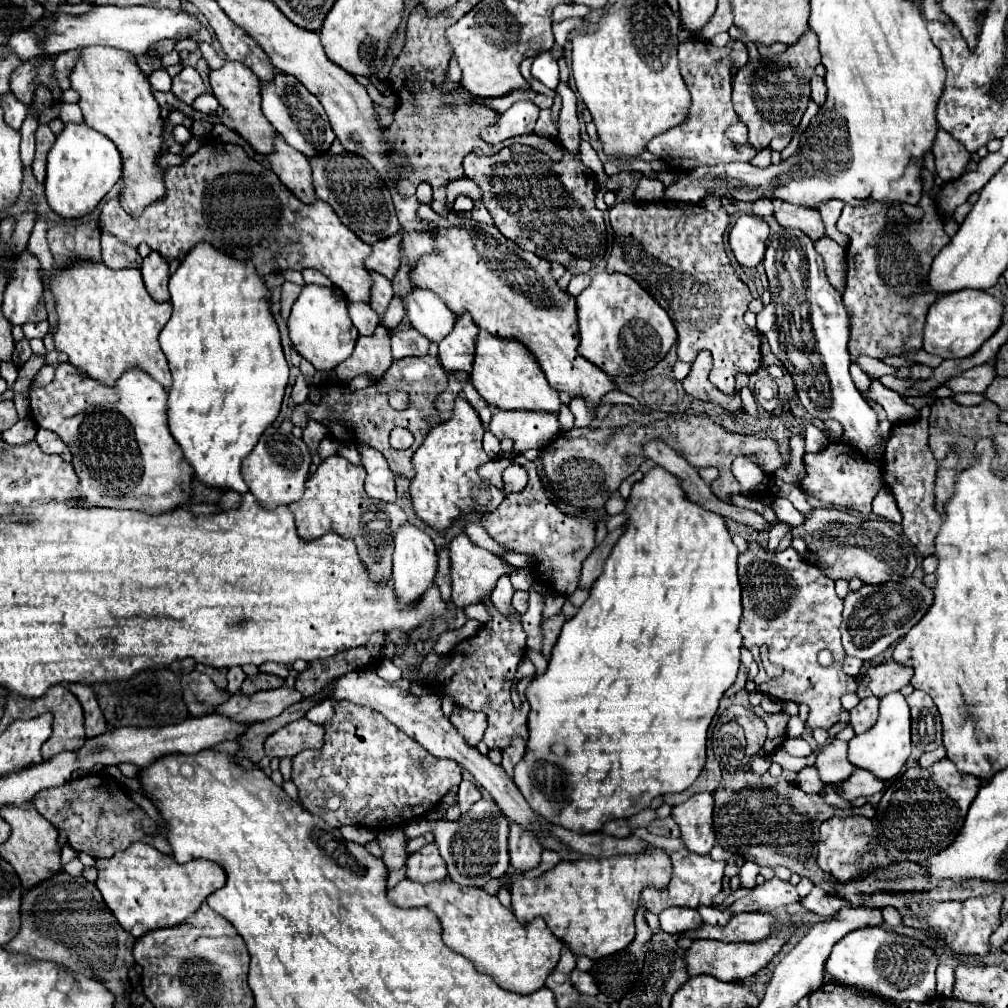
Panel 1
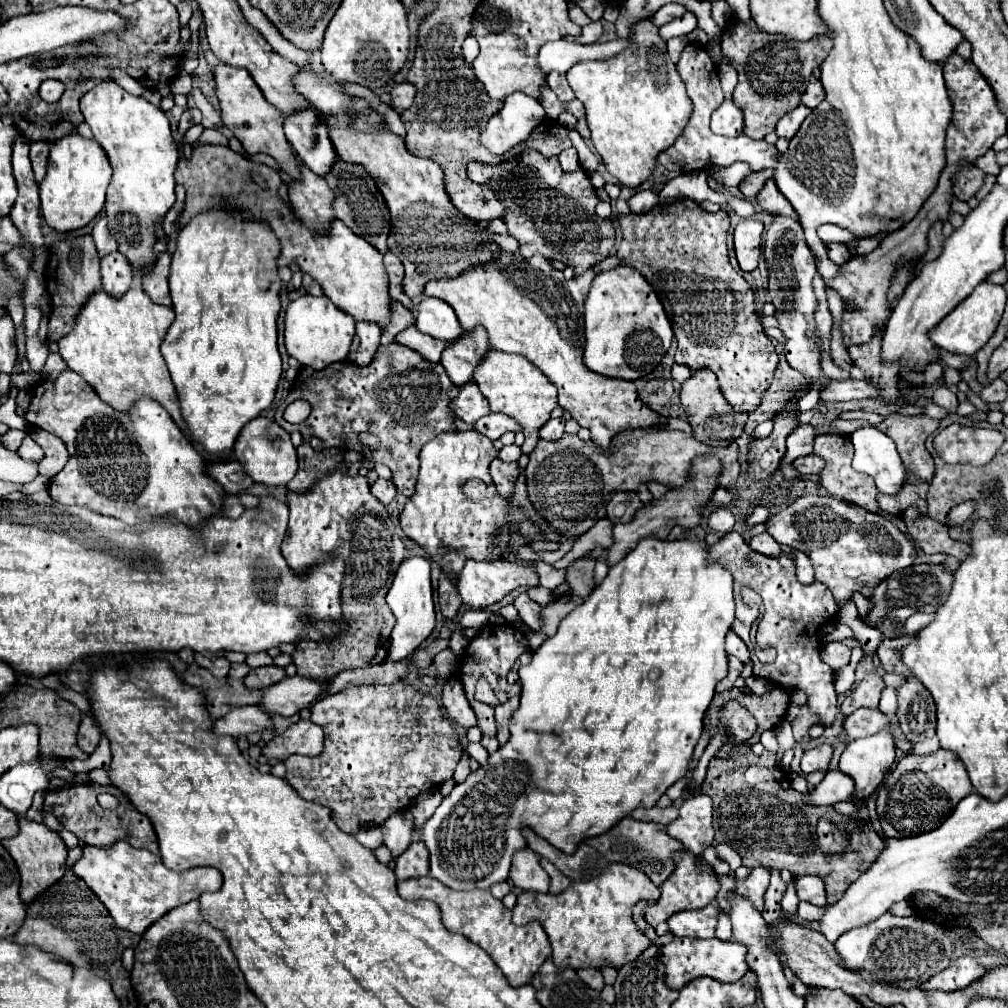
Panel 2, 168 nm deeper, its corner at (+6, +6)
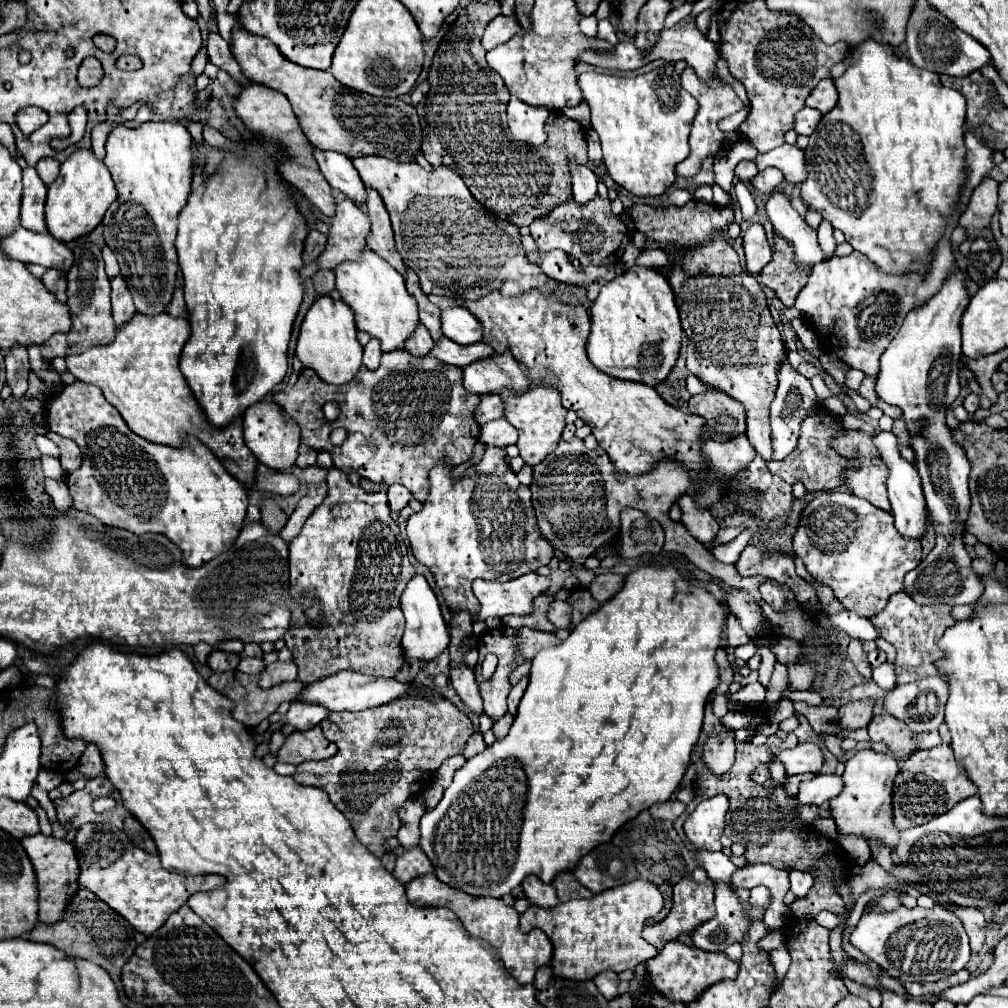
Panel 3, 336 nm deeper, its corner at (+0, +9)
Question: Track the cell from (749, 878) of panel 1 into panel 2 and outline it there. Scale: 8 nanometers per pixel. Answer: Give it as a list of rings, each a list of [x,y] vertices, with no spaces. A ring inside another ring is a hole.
[[[718,907],[718,925],[716,925],[716,937],[722,941],[730,941],[732,939],[732,923],[726,911],[722,911]]]

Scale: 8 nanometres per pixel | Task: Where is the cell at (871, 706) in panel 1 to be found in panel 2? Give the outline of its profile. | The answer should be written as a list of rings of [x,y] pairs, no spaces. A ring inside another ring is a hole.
[[[860,707],[860,711],[854,711],[854,715],[844,719],[844,733],[848,739],[858,739],[858,737],[868,737],[878,733],[888,725],[888,719],[884,713],[878,709],[868,709]]]

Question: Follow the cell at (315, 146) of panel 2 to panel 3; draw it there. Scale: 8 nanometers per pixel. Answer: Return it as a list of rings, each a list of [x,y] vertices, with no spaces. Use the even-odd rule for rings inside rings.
[[[318,148],[314,150],[314,156],[330,186],[346,194],[358,206],[362,206],[366,200],[366,186],[360,180],[360,174],[356,172],[352,160],[338,152],[324,152]]]

